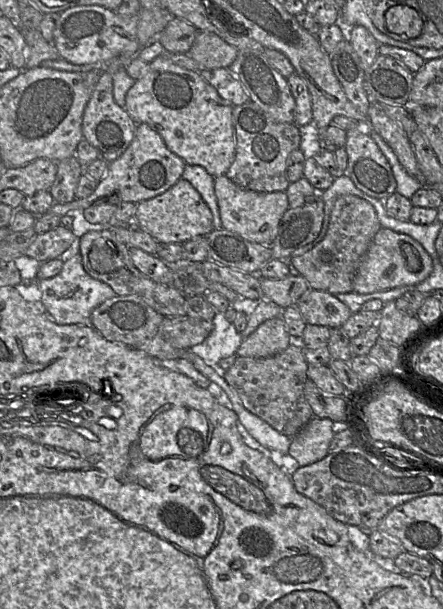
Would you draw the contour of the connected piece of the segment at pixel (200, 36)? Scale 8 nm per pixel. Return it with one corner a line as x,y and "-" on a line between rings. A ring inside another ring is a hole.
197,30
194,43
186,53
198,64
198,71
228,68
236,59
238,49
218,35

